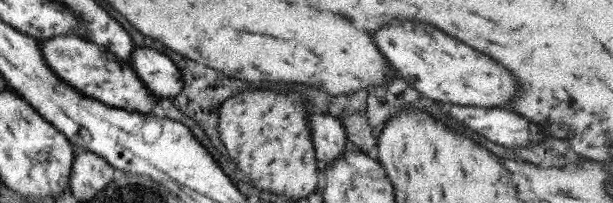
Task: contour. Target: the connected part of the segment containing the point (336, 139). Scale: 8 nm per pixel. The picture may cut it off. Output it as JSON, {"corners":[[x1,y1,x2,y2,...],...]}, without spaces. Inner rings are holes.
{"corners":[[309,115,307,117,314,157,319,166,329,166,333,159,349,149,345,131,340,120,329,115]]}

